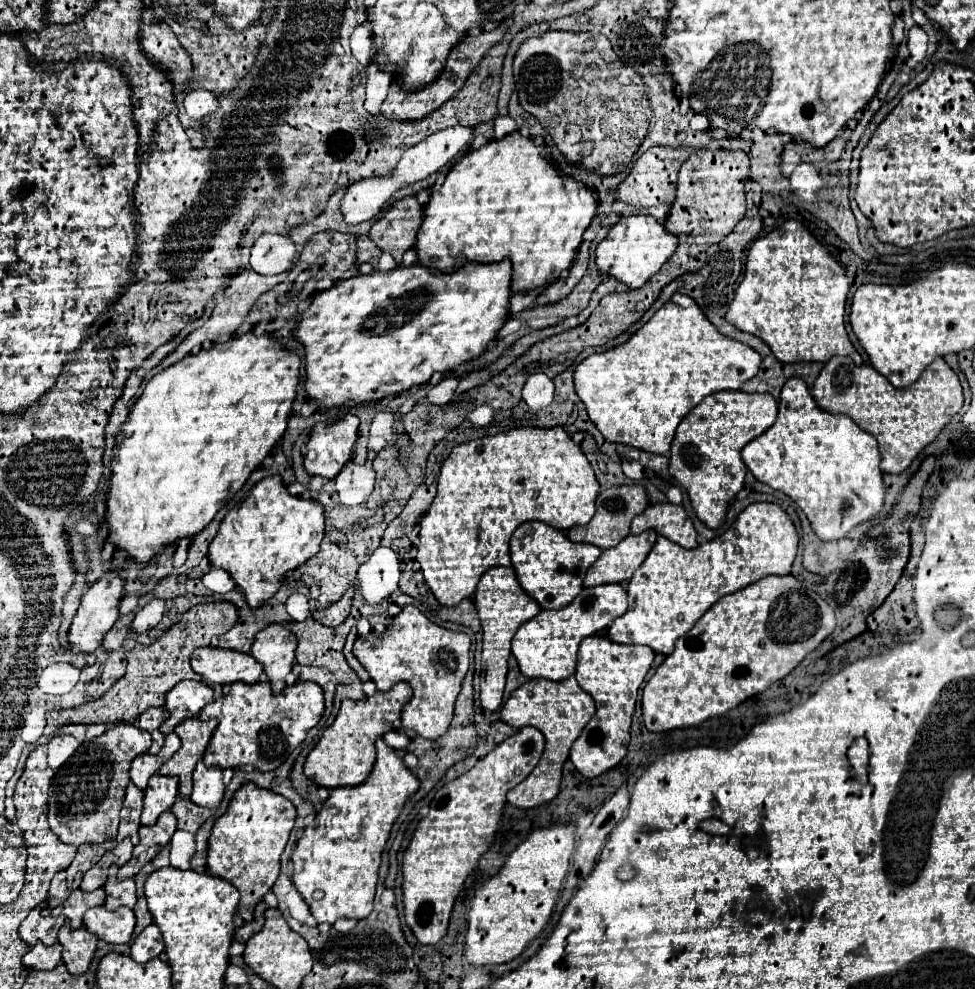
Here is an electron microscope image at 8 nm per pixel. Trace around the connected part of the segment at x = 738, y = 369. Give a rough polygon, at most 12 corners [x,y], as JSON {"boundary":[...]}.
{"boundary":[[693,298],[573,382],[607,442],[667,454],[679,422],[759,372]]}

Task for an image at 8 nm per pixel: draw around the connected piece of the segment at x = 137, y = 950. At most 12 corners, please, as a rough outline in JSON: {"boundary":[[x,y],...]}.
{"boundary":[[149,924],[131,944],[131,958],[147,962],[163,952],[163,938]]}

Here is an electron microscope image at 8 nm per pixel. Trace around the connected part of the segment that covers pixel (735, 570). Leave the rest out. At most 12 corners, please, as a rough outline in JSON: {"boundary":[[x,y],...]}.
{"boundary":[[773,502],[693,550],[659,536],[609,638],[671,654],[721,596],[789,574]]}

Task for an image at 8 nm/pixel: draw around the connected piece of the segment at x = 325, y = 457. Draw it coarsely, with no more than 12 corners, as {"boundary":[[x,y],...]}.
{"boundary":[[359,418],[317,422],[309,434],[305,470],[335,478],[351,460]]}

